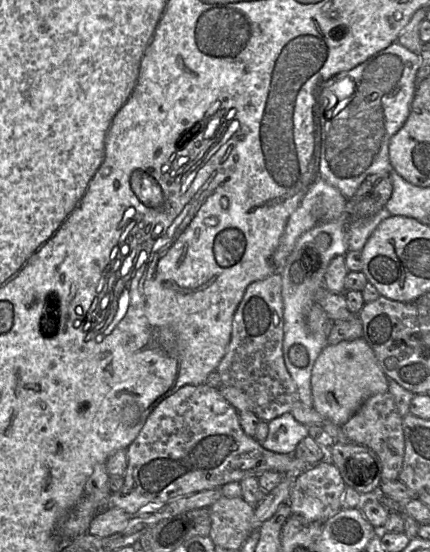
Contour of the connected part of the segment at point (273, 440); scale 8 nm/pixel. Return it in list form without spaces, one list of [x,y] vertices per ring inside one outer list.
[[[288,412],[268,422],[268,435],[261,445],[272,452],[293,454],[298,443],[309,436],[308,427]]]

